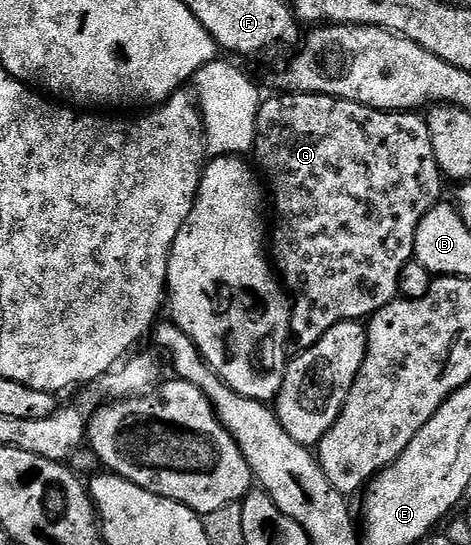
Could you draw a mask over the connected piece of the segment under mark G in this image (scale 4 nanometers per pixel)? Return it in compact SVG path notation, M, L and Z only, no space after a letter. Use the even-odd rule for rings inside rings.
M283 91L278 94L280 97L271 97L262 102L259 107L259 114L257 115L257 127L255 128L255 147L253 150L253 157L259 160L257 169L265 178L267 176L266 184L269 186L269 197L275 200L275 225L273 221L273 232L269 237L269 249L273 254L274 264L277 266L278 276L281 278L282 284L285 286L286 292L293 298L291 305L291 328L290 332L295 333L295 349L302 351L313 347L313 343L317 343L317 339L321 339L321 335L325 335L325 331L329 331L329 327L333 327L342 321L357 321L362 322L364 319L370 318L372 313L376 313L381 307L385 307L388 303L399 297L399 276L401 275L401 267L405 267L407 261L412 260L415 255L415 236L417 235L417 227L421 223L421 219L425 219L425 215L433 208L433 206L440 204L443 193L443 184L445 178L439 172L439 164L437 163L437 155L433 155L433 139L429 135L429 127L426 120L418 112L415 111L392 111L390 109L374 109L368 105L362 105L356 101L346 101L340 97L330 97L324 93L293 93L290 91Z

